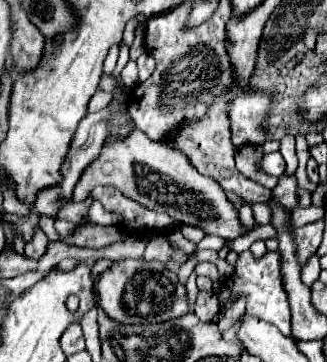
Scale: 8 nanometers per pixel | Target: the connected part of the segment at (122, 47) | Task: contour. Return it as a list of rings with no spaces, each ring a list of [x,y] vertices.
[[[122,40],[119,44],[119,61],[117,61],[117,67],[115,67],[115,73],[113,73],[113,75],[115,75],[117,79],[119,79],[119,83],[121,83],[121,77],[119,77],[119,75],[121,75],[121,69],[125,67],[125,63],[127,63],[128,61],[129,61],[129,46],[126,45]]]

